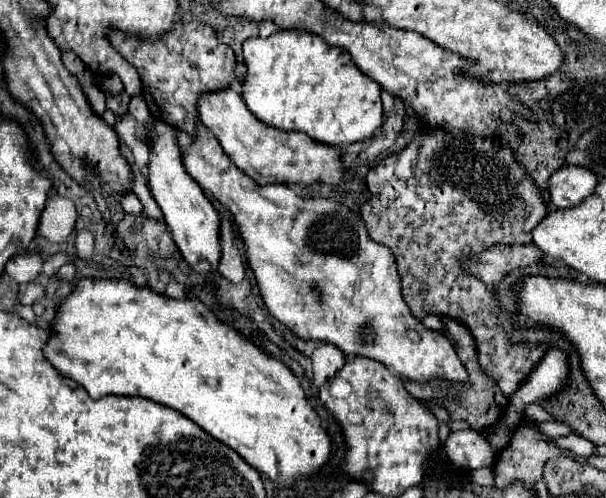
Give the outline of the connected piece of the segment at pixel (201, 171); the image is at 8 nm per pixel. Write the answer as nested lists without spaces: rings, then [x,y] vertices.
[[[197,123],[199,127],[195,129],[195,137],[193,137],[193,143],[183,151],[183,165],[185,165],[185,171],[189,173],[189,177],[193,177],[197,181],[197,185],[211,193],[221,205],[225,205],[233,219],[235,219],[235,227],[243,239],[243,247],[245,247],[245,255],[247,255],[247,261],[257,277],[257,285],[259,285],[259,291],[261,291],[261,297],[269,309],[269,313],[281,321],[285,327],[289,327],[297,337],[301,339],[313,339],[313,341],[323,341],[323,343],[333,343],[337,345],[345,355],[359,355],[359,357],[369,357],[369,359],[375,359],[383,365],[387,365],[387,369],[391,369],[393,373],[399,373],[401,377],[407,377],[407,379],[415,379],[415,381],[421,381],[421,383],[427,383],[429,379],[433,377],[439,377],[439,379],[449,379],[453,385],[457,383],[467,383],[467,371],[463,371],[463,363],[459,363],[459,357],[455,353],[455,349],[451,347],[451,343],[447,343],[447,337],[439,331],[431,331],[431,329],[425,329],[415,317],[413,313],[409,311],[407,303],[403,301],[403,295],[401,295],[401,277],[399,277],[399,271],[397,271],[397,265],[395,265],[395,255],[389,247],[385,245],[379,245],[375,243],[367,229],[365,229],[365,223],[361,219],[359,213],[347,209],[345,205],[337,203],[337,201],[331,201],[331,199],[301,199],[295,191],[291,191],[289,187],[281,185],[281,183],[271,183],[271,185],[259,185],[255,183],[253,179],[249,179],[243,171],[239,171],[231,159],[223,153],[223,149],[219,147],[219,141],[211,135],[211,131],[207,131],[201,123]]]

